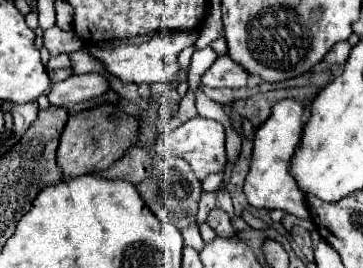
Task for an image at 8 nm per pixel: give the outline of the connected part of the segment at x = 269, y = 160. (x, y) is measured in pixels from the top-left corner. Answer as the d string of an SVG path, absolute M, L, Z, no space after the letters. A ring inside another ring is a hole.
M291 99L279 101L273 107L273 115L255 131L253 153L251 153L251 169L245 177L243 193L255 209L283 209L295 217L309 219L309 211L305 205L303 193L297 189L295 179L289 175L289 161L301 141L303 131L303 105Z

